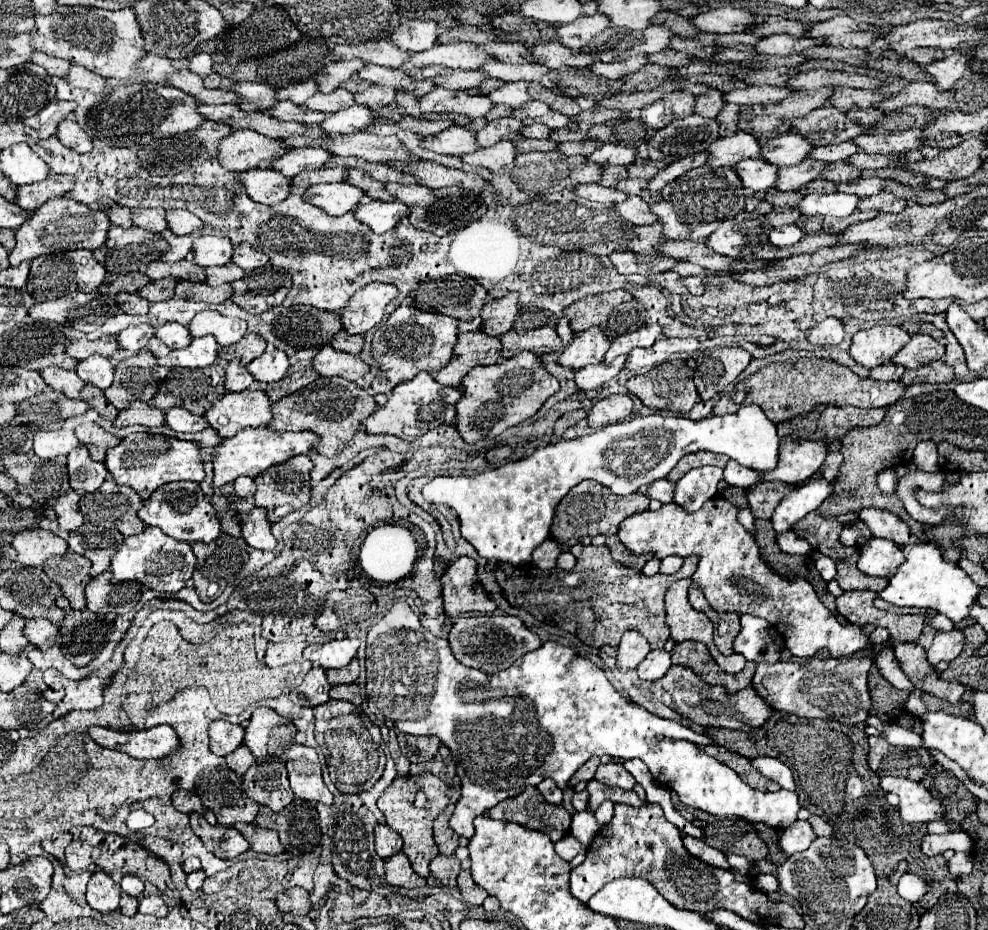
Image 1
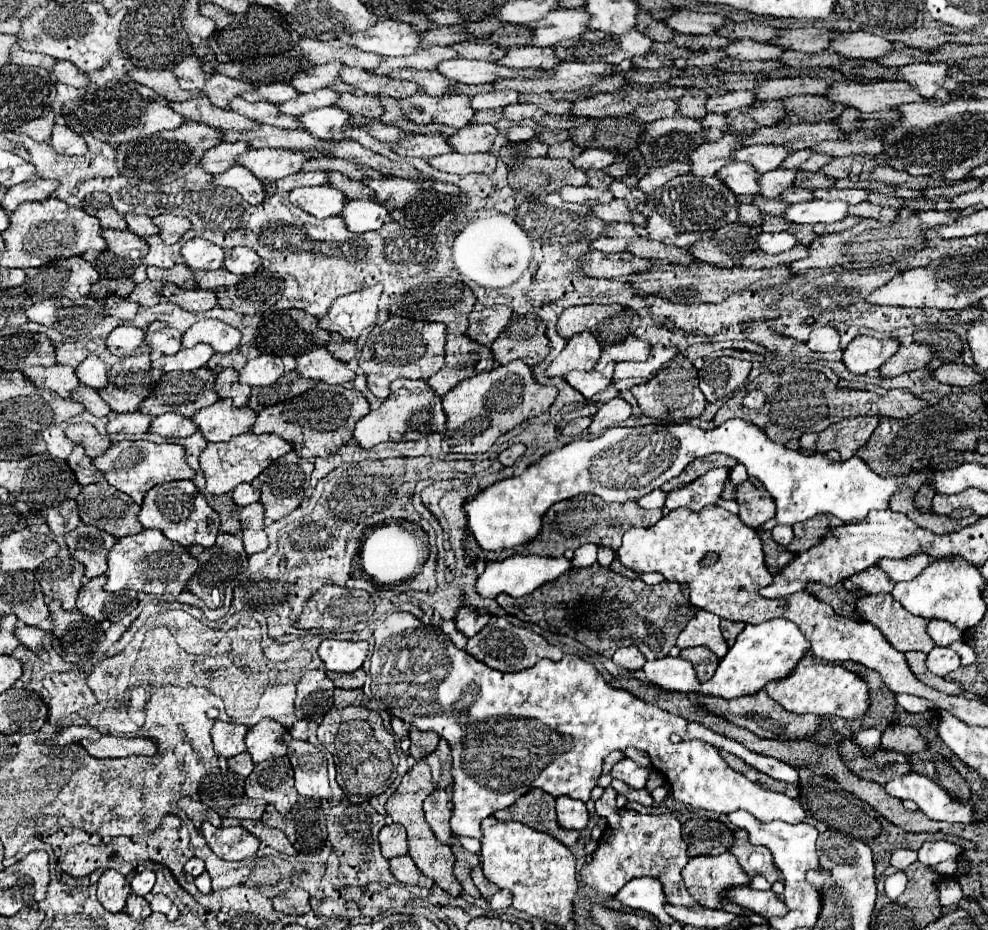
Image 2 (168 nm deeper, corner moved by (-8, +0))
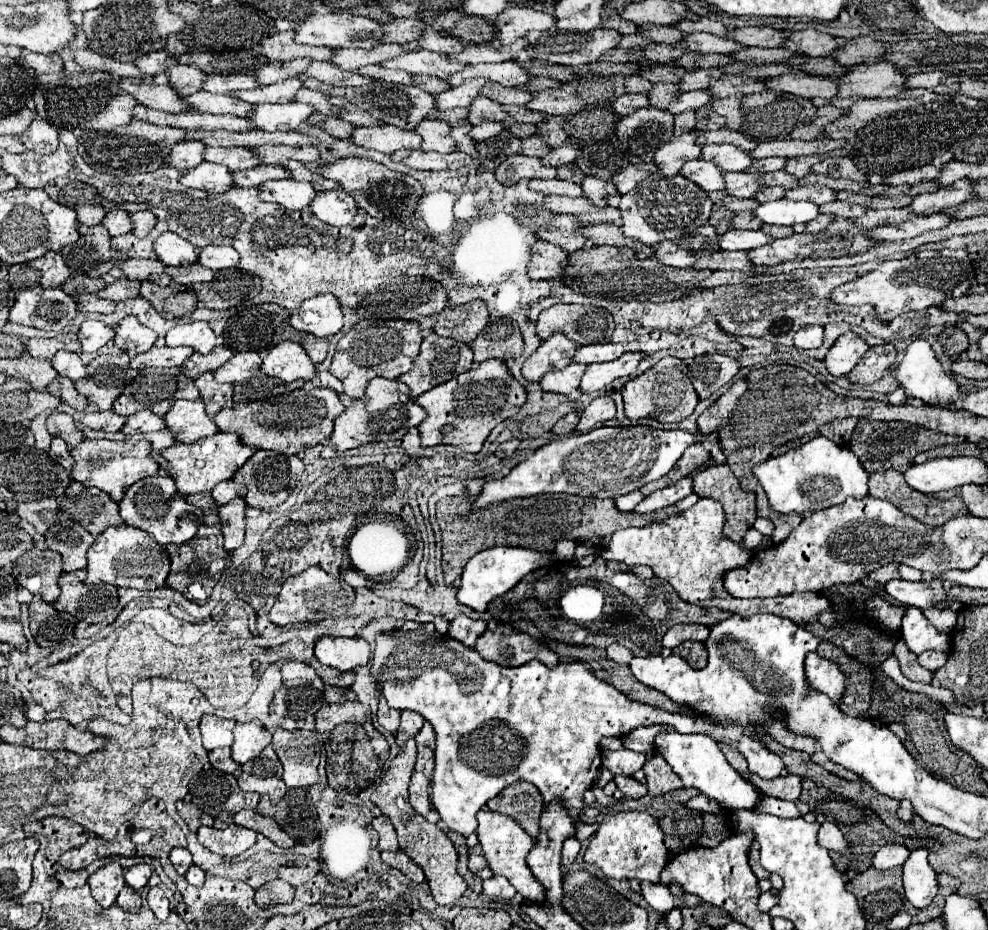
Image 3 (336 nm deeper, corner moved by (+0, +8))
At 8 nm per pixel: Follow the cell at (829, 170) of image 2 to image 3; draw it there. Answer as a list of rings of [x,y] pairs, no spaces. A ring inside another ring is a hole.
[[[815,156],[789,158],[789,160],[787,160],[785,170],[787,170],[787,172],[791,172],[791,174],[795,174],[797,178],[803,178],[803,176],[811,174],[811,168],[813,168],[813,164],[815,164],[815,162],[817,162],[817,158],[815,158]]]

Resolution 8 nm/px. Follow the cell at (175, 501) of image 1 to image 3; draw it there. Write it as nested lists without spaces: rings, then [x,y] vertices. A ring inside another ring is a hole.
[[[161,474],[135,482],[127,490],[127,496],[119,502],[119,514],[127,526],[147,530],[161,546],[169,542],[175,544],[189,542],[197,534],[197,528],[203,524],[203,510],[189,504],[185,496],[179,494],[175,480],[171,476],[161,476]]]

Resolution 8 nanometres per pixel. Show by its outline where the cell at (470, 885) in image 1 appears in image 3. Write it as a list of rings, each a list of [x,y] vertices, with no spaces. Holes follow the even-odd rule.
[[[475,852],[469,856],[469,870],[471,870],[473,874],[477,874],[479,878],[483,878],[483,880],[493,876],[493,874],[491,874],[491,870],[487,868],[487,862],[485,862],[485,858],[483,858],[481,854],[475,854]]]

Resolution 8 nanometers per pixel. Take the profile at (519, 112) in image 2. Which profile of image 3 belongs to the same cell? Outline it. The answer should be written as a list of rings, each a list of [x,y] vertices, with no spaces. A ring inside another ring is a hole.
[[[477,96],[471,104],[471,112],[469,112],[469,122],[471,124],[481,124],[485,120],[497,120],[497,122],[505,122],[505,106],[489,100],[485,96]]]

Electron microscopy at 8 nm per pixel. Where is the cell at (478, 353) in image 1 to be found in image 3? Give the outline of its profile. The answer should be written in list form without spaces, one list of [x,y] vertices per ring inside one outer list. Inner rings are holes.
[[[429,334],[415,358],[415,368],[403,374],[399,382],[411,388],[411,396],[419,396],[437,384],[443,384],[473,366],[473,352],[465,342]]]

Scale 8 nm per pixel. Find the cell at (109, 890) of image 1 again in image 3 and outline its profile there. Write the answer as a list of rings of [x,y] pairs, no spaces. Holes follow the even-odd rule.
[[[109,862],[101,866],[95,874],[89,876],[89,886],[93,892],[93,898],[103,906],[113,906],[117,900],[117,894],[125,886],[123,880],[123,868],[117,862]]]

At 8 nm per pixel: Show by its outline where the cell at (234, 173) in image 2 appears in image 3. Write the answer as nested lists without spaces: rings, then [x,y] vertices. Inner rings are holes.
[[[201,162],[197,168],[187,170],[181,176],[181,184],[207,192],[227,192],[235,186],[231,170],[225,164],[215,162]]]

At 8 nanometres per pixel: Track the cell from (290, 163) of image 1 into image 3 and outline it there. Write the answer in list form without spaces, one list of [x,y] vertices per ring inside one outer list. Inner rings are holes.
[[[205,148],[205,160],[207,162],[223,162],[231,172],[255,168],[261,162],[261,158],[251,148]]]

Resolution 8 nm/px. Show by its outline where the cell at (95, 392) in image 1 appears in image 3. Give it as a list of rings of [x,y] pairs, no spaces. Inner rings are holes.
[[[57,376],[49,386],[47,390],[51,390],[55,396],[59,396],[63,402],[67,402],[69,406],[73,406],[75,410],[85,410],[87,408],[87,398],[81,396],[77,390],[75,390],[75,384],[63,376]]]

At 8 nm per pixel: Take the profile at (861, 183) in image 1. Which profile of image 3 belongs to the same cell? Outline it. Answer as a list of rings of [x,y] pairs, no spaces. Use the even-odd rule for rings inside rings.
[[[799,186],[795,190],[787,190],[785,198],[795,198],[795,200],[809,200],[809,202],[815,202],[815,204],[823,204],[823,202],[829,202],[829,200],[835,200],[837,198],[837,190],[833,188],[827,188],[827,186]]]

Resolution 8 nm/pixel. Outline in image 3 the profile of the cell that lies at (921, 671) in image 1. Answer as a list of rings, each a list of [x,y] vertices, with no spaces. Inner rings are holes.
[[[901,638],[897,640],[893,654],[895,654],[895,658],[899,660],[903,674],[905,674],[909,680],[923,682],[923,684],[931,684],[933,672],[929,672],[927,668],[923,668],[923,666],[917,662],[917,656],[907,648],[907,644],[905,644]]]

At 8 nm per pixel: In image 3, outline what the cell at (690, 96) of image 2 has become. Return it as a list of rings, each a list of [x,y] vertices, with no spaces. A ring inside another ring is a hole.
[[[653,84],[651,92],[649,92],[649,100],[651,106],[667,110],[669,102],[673,102],[679,96],[679,86],[677,84]]]

